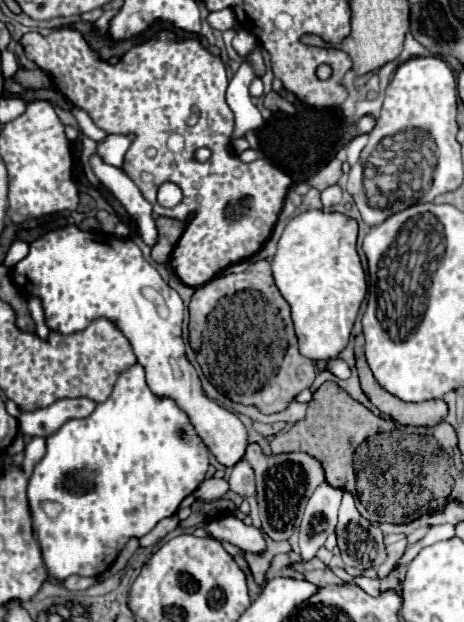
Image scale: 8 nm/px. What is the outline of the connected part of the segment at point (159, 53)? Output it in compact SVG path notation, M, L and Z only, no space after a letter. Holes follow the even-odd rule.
M55 30L47 36L29 32L21 38L21 44L25 48L25 56L33 60L39 68L47 70L53 76L55 86L71 100L71 104L87 110L91 120L101 130L133 134L133 142L125 154L123 170L139 186L143 196L151 202L155 216L169 216L169 218L187 222L185 232L181 234L179 242L175 244L171 252L169 264L175 276L183 284L199 288L205 282L209 282L225 266L245 260L253 256L257 250L261 250L261 246L265 244L265 240L269 238L273 230L273 224L281 212L283 200L293 180L291 176L287 176L287 172L275 168L267 158L245 164L239 160L235 152L231 152L231 134L235 126L233 126L233 112L225 102L227 74L225 74L225 66L221 58L211 56L199 44L197 38L179 38L169 30L159 30L155 34L157 38L151 38L131 48L115 66L107 62L99 62L95 52L89 50L89 44L85 42L85 38L75 30ZM193 108L197 108L199 120L197 124L189 126L187 122L193 114ZM171 134L181 134L185 140L185 146L179 152L171 152L171 148L167 146L167 140ZM199 146L205 146L211 150L211 160L203 164L195 162L193 152ZM167 180L179 184L183 190L183 200L175 208L163 208L157 204L157 198L155 198L157 188Z

